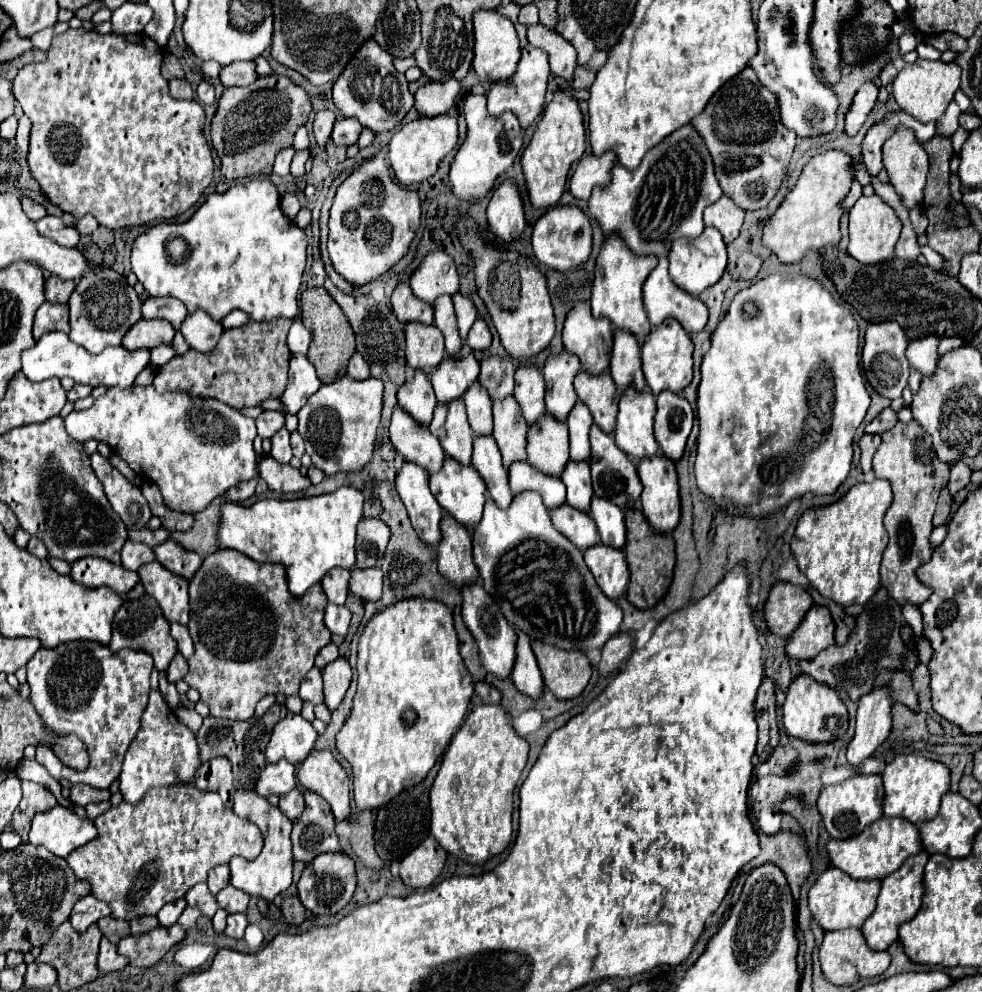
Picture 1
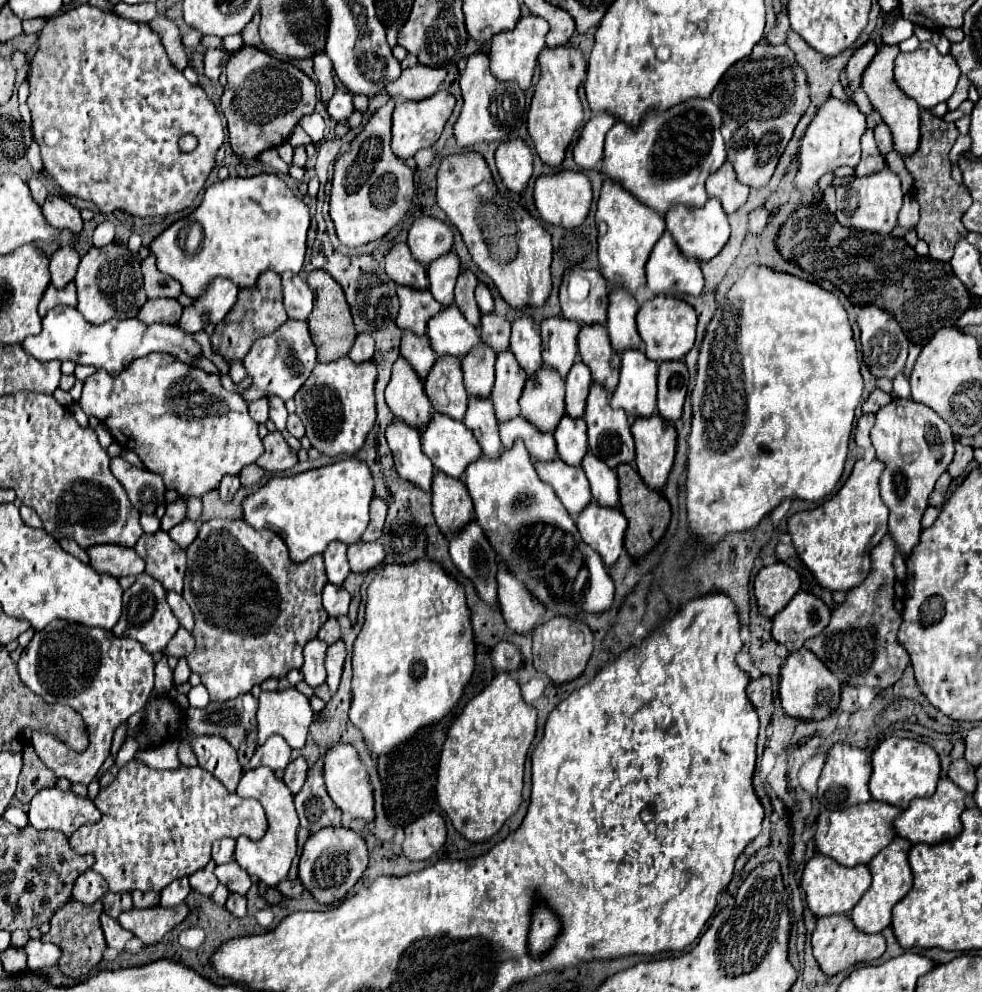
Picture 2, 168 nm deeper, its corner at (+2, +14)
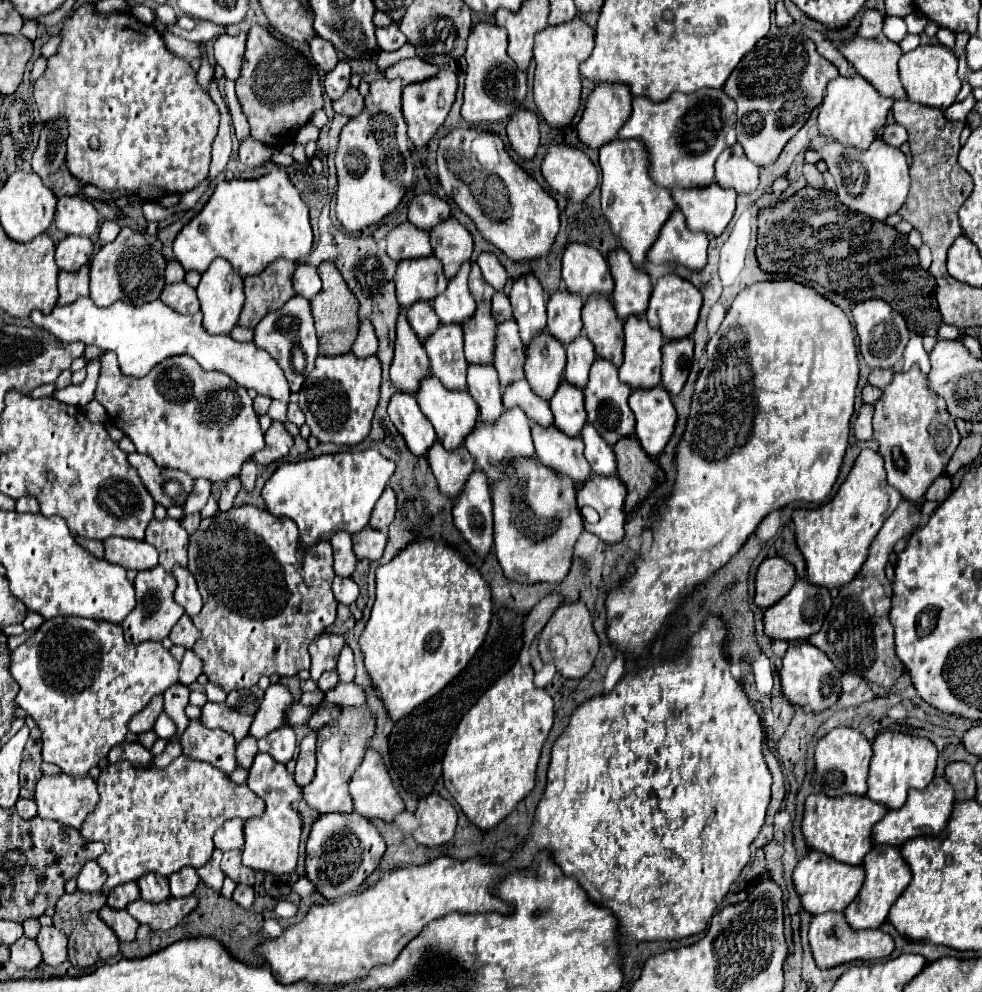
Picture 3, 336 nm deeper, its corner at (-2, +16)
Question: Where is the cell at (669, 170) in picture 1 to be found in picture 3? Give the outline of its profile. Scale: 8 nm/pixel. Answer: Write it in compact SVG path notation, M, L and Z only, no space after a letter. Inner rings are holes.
M703 88L693 94L679 94L673 92L663 102L651 102L647 96L635 96L633 98L633 112L629 120L619 130L621 140L641 140L645 144L647 156L649 156L649 176L651 180L667 190L673 190L675 186L681 188L703 188L713 182L713 164L717 156L733 146L737 142L735 136L735 102L725 96L725 92Z

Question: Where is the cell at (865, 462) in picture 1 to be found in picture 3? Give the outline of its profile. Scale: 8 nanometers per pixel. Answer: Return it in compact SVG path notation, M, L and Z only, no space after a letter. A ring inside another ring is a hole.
M863 404L857 420L855 420L855 428L853 428L853 434L857 440L865 442L865 440L871 440L873 438L873 430L871 430L871 420L873 420L873 406L871 404Z

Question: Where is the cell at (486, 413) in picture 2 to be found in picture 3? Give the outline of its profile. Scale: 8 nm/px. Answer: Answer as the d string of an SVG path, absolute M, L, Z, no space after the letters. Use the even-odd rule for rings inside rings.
M493 366L469 368L467 386L469 394L479 406L479 420L487 424L497 422L499 416L503 414L503 406L501 406L501 390L495 368Z

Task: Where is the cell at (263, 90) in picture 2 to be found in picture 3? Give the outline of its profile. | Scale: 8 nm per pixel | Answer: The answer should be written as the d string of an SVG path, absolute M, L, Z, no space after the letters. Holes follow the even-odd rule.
M253 26L247 34L237 98L251 126L251 138L267 146L291 144L311 114L323 108L323 96L315 66L291 46L275 40L263 26Z

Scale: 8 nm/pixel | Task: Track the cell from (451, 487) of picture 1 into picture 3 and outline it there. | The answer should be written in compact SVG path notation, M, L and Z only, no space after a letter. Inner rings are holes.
M429 376L427 380L421 382L417 402L419 402L419 408L425 414L425 418L433 424L437 440L443 444L443 448L447 452L453 452L459 446L463 446L467 436L473 432L473 428L477 424L479 410L477 410L475 400L471 400L469 392L447 392L443 386L439 386L439 380L435 380L433 376Z

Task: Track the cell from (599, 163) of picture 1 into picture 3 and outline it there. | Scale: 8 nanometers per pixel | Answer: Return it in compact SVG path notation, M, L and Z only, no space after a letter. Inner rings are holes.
M597 84L577 124L579 140L593 150L615 140L631 114L631 100L633 96L625 84Z

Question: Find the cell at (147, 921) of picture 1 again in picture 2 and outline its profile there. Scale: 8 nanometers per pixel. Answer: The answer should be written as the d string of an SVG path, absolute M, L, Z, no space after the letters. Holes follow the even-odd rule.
M149 890L147 894L133 894L133 906L135 908L153 908L159 906L159 894L155 894L155 890Z

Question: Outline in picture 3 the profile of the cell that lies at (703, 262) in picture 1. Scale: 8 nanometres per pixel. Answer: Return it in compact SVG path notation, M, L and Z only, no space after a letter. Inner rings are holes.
M711 182L707 188L675 188L671 196L691 232L705 232L715 238L733 218L737 192Z

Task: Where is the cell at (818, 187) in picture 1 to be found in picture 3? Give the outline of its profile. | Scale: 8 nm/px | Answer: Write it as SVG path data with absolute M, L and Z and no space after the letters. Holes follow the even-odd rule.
M859 74L851 78L839 76L827 84L827 94L817 116L817 128L821 136L833 138L843 146L855 146L855 150L865 152L883 128L893 102L895 100L883 98L879 92L875 92L875 88L871 88L871 84L867 84L867 80L863 80Z

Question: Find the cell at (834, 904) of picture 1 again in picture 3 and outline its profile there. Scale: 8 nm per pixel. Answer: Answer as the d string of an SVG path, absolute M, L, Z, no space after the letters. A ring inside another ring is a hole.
M811 850L795 868L793 872L793 882L795 882L795 890L801 896L803 908L807 912L815 914L823 914L823 912L843 912L859 894L863 882L865 882L865 870L861 866L847 866L839 860L835 860L833 856L827 856L823 852Z

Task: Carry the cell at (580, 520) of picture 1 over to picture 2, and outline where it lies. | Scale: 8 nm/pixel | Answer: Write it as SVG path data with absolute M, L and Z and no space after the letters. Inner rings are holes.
M555 458L555 462L535 462L535 470L543 482L553 486L571 516L577 516L591 502L589 482L581 466L567 466L561 458Z

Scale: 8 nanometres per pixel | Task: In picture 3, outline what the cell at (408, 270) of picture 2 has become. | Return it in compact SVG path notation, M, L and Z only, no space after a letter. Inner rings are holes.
M405 222L387 234L387 254L395 262L429 258L433 254L433 248L429 244L429 234Z

